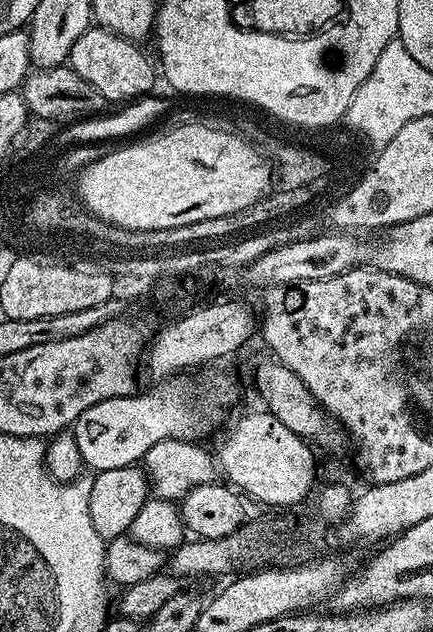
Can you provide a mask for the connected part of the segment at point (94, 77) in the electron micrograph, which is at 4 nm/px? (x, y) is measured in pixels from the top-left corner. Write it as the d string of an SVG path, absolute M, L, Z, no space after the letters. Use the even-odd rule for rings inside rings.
M91 26L76 42L76 46L72 46L68 64L76 74L80 74L80 78L96 86L96 90L100 90L100 94L108 102L114 102L114 100L130 102L155 91L155 65L153 68L149 58L138 48L141 47L133 40L117 36L107 28Z

